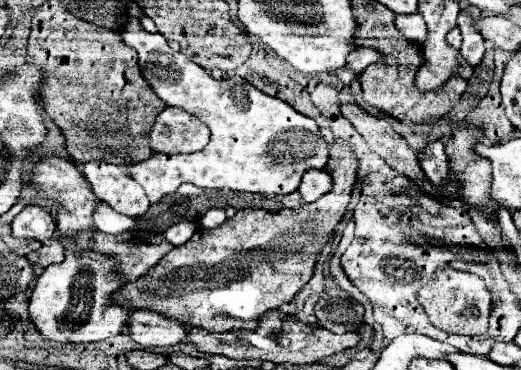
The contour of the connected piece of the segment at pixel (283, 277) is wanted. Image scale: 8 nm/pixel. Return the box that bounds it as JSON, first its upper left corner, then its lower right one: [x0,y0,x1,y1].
[112,142,358,332]

